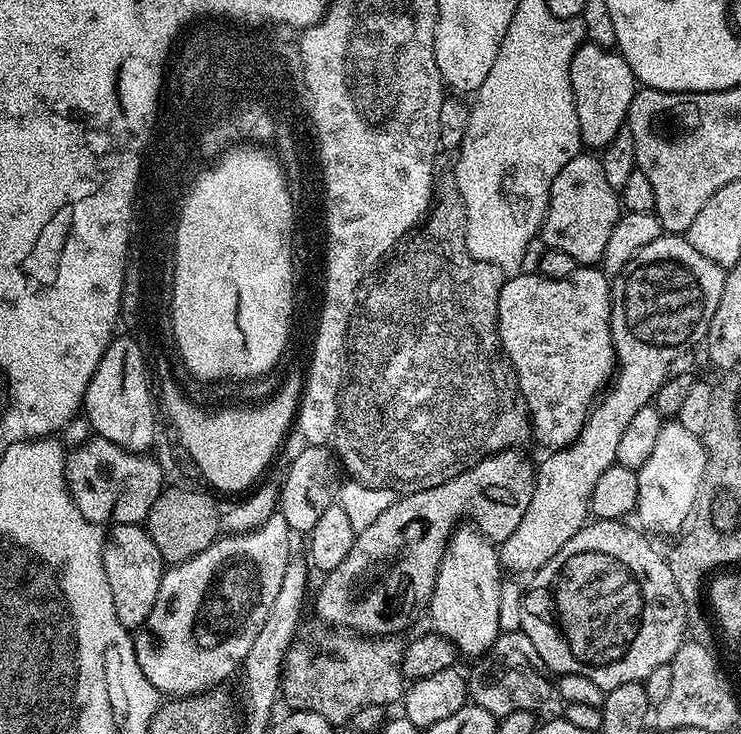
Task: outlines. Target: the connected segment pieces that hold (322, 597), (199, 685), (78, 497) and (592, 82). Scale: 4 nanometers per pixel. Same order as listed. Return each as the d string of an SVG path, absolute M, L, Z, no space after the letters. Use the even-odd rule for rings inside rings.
M508 448L508 449L507 449L507 450L506 450L506 451L504 451L504 452L495 452L495 454L494 454L494 455L493 455L493 456L487 456L487 458L485 458L485 460L479 460L479 462L477 462L477 464L476 464L476 465L475 465L475 466L474 466L474 467L473 467L473 468L467 468L467 470L466 470L466 471L465 471L465 472L463 472L463 473L462 473L462 475L460 475L460 476L455 476L455 477L454 477L454 479L453 479L453 480L451 480L451 481L450 481L450 482L442 482L442 486L434 486L434 487L433 487L433 488L431 488L431 489L430 489L430 490L422 490L422 491L421 491L421 492L410 492L410 493L407 493L407 494L404 494L404 495L401 495L401 496L400 496L400 497L399 497L399 498L396 498L396 499L393 499L393 501L392 501L392 504L391 504L391 506L389 506L389 508L387 508L387 509L386 509L386 510L382 510L382 514L378 514L378 519L376 519L376 521L375 521L375 522L370 522L370 526L366 526L366 530L362 530L362 531L361 531L361 532L357 532L357 533L356 533L356 541L355 541L355 542L354 542L354 546L350 546L350 554L346 554L346 558L345 558L345 559L344 559L344 561L343 561L343 562L341 562L341 563L340 563L340 564L339 564L339 566L334 566L334 570L330 570L330 571L329 571L329 572L327 572L327 573L326 573L326 575L325 575L325 576L324 576L324 577L323 577L323 579L321 579L321 580L324 580L324 581L322 581L322 582L321 582L321 584L320 584L320 589L318 589L318 590L317 590L317 592L316 592L316 589L315 589L315 592L314 592L314 600L315 600L315 596L316 596L316 612L317 612L317 614L318 614L318 615L320 615L320 616L324 616L324 615L325 615L325 616L324 616L324 620L325 620L325 622L326 622L326 623L328 623L328 626L331 626L331 627L332 627L332 628L333 628L333 629L336 629L336 630L344 630L344 629L347 629L347 631L349 631L349 632L354 632L354 633L357 633L357 634L359 634L359 635L361 635L361 636L376 636L376 635L377 635L377 632L379 632L379 635L382 635L382 636L391 636L391 637L395 637L395 636L396 636L396 635L397 635L397 634L404 634L404 633L400 633L400 632L404 632L404 631L406 631L406 630L407 630L407 628L408 628L408 627L410 627L410 626L411 626L411 624L412 624L412 623L414 623L414 622L415 622L415 620L416 620L416 619L418 619L418 618L419 618L419 616L420 616L420 615L421 615L421 616L422 616L422 617L423 617L423 616L424 616L424 615L425 615L425 613L427 613L427 610L428 610L428 604L429 604L429 603L430 603L430 602L431 602L431 600L432 600L432 595L433 595L433 594L434 594L434 582L435 582L435 581L436 581L436 575L437 575L437 574L438 574L438 570L439 570L439 569L440 569L440 563L441 563L441 562L442 562L442 558L443 558L443 557L444 557L444 551L445 551L445 550L446 550L446 546L447 546L447 545L448 545L448 539L449 539L449 538L450 538L450 537L451 537L451 536L452 536L452 533L453 533L453 531L454 531L454 529L455 529L455 528L456 528L456 527L457 527L457 524L458 524L458 522L460 522L460 521L456 521L456 520L460 520L460 519L462 519L462 518L463 518L463 516L469 516L469 518L470 518L470 519L472 519L472 520L469 520L469 521L471 521L471 523L472 523L472 524L473 524L473 525L475 525L475 527L477 527L477 528L479 528L479 530L480 530L480 533L481 533L481 534L483 534L483 535L484 535L484 536L487 536L487 537L488 537L488 539L489 539L489 540L491 540L491 541L493 541L493 542L502 542L502 541L503 541L503 540L505 540L505 539L506 539L506 538L510 538L510 534L514 534L514 530L518 530L518 522L522 522L522 514L526 514L526 506L530 506L530 498L531 498L531 497L532 497L532 495L533 495L533 494L534 494L534 486L535 486L535 485L536 485L536 468L535 468L535 467L534 467L534 464L531 464L531 462L530 462L530 461L528 461L528 460L527 460L527 458L526 458L526 457L524 457L524 456L523 456L523 454L522 454L522 453L523 453L523 451L520 451L520 450L517 450L517 449L514 449L514 448ZM331 588L332 588L332 596L333 596L333 600L332 600L332 612L328 612L328 591L330 591L330 590L331 590ZM363 616L368 616L368 620L369 620L369 622L370 622L370 623L372 623L372 624L377 624L377 626L378 626L378 627L380 627L380 629L376 629L376 628L375 628L375 626L374 626L374 625L372 625L372 624L363 624L363 622L362 622L362 621L360 621L360 619L362 619L362 618L363 618Z
M277 510L257 528L247 532L221 535L210 547L202 550L202 554L194 554L194 558L181 564L173 564L165 571L162 586L158 586L158 598L154 602L154 610L150 610L150 618L146 618L146 622L135 629L132 641L138 666L142 666L142 674L146 674L146 678L156 687L157 692L168 698L196 697L199 692L221 687L225 683L223 680L230 679L232 675L235 677L241 671L250 646L254 646L254 638L258 638L258 630L262 630L262 622L266 622L266 614L270 614L270 606L274 606L274 598L278 598L278 590L281 589L282 582L289 579L288 555L292 552L292 539L294 539L292 529L288 527L283 512Z
M93 435L92 440L80 444L64 457L64 487L74 506L92 524L143 525L148 519L154 502L166 487L164 470L152 454L127 452L122 446L106 438Z
M585 42L570 62L570 82L578 110L580 143L588 150L602 150L614 142L614 134L626 127L630 102L638 90L636 75L619 51Z

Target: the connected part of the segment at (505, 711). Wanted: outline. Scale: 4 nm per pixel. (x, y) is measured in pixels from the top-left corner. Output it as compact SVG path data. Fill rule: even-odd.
M522 631L503 632L484 655L475 661L476 664L466 672L466 696L471 703L490 710L497 718L509 716L515 712L536 712L539 704L554 692L548 667L538 658L534 642L526 638Z

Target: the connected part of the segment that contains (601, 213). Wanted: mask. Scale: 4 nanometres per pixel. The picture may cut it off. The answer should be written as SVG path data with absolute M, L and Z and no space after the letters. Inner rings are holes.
M599 155L576 156L554 178L554 186L548 195L548 209L544 224L538 233L545 249L562 250L574 258L577 265L596 266L604 259L606 241L609 240L618 218L622 215L622 200L606 182Z

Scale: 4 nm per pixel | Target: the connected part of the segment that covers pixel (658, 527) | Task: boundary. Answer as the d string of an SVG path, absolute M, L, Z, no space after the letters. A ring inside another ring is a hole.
M669 419L654 441L654 451L650 453L646 466L639 468L636 474L638 502L634 516L635 519L640 519L639 527L653 537L672 535L675 537L697 507L696 499L700 500L702 496L700 492L702 478L709 475L709 472L703 439L690 434L690 430L686 430L686 426L682 426L679 420Z

